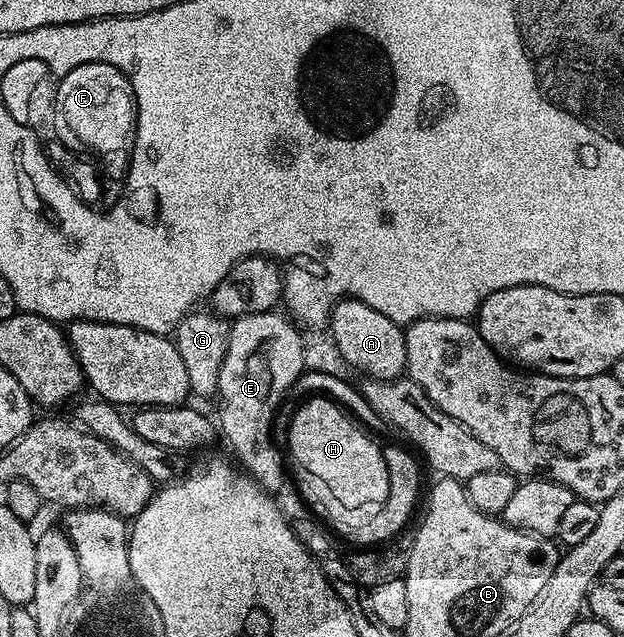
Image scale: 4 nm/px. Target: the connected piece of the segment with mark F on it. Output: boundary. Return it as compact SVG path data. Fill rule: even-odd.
M109 60L109 66L75 70L61 86L55 118L55 138L59 146L77 158L77 166L87 176L109 176L109 216L129 196L137 140L141 140L141 96L137 96L137 84L133 84L133 76L128 74L113 60Z

